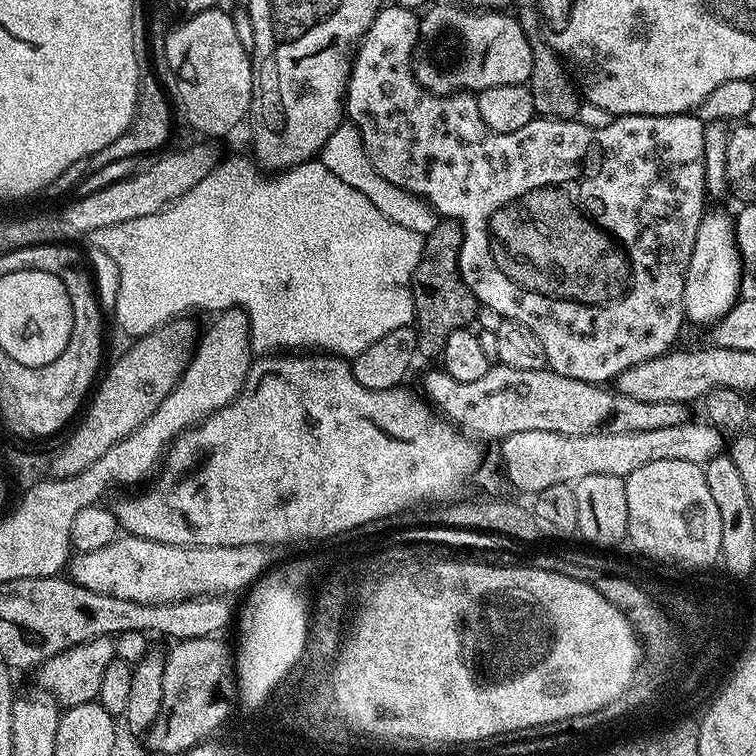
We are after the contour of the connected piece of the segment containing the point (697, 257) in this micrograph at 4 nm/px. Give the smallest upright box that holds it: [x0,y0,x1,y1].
[684,214,742,322]

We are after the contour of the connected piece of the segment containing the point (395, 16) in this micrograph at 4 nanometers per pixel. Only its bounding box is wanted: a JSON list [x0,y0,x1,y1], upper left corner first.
[346,2,486,198]

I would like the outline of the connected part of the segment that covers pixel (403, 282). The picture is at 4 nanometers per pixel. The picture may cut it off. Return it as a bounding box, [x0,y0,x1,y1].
[90,158,424,358]

